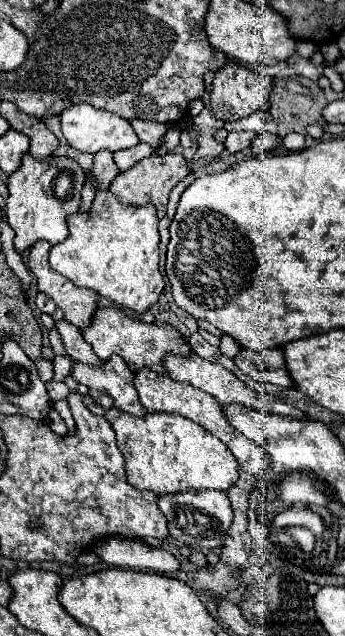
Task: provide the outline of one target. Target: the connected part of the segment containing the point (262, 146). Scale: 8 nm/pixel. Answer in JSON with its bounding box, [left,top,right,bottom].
[252,132,278,154]

